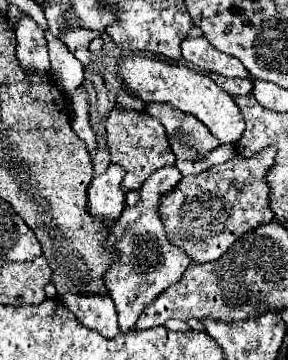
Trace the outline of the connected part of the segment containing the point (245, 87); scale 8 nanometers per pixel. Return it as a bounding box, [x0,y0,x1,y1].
[210,73,254,97]

